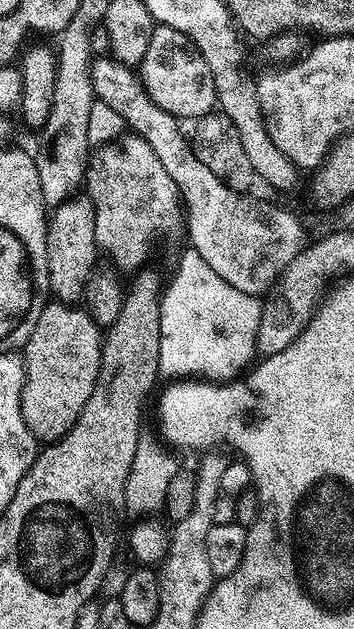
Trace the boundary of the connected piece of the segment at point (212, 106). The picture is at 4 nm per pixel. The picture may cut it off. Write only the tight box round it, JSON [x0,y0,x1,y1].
[137,25,216,120]

